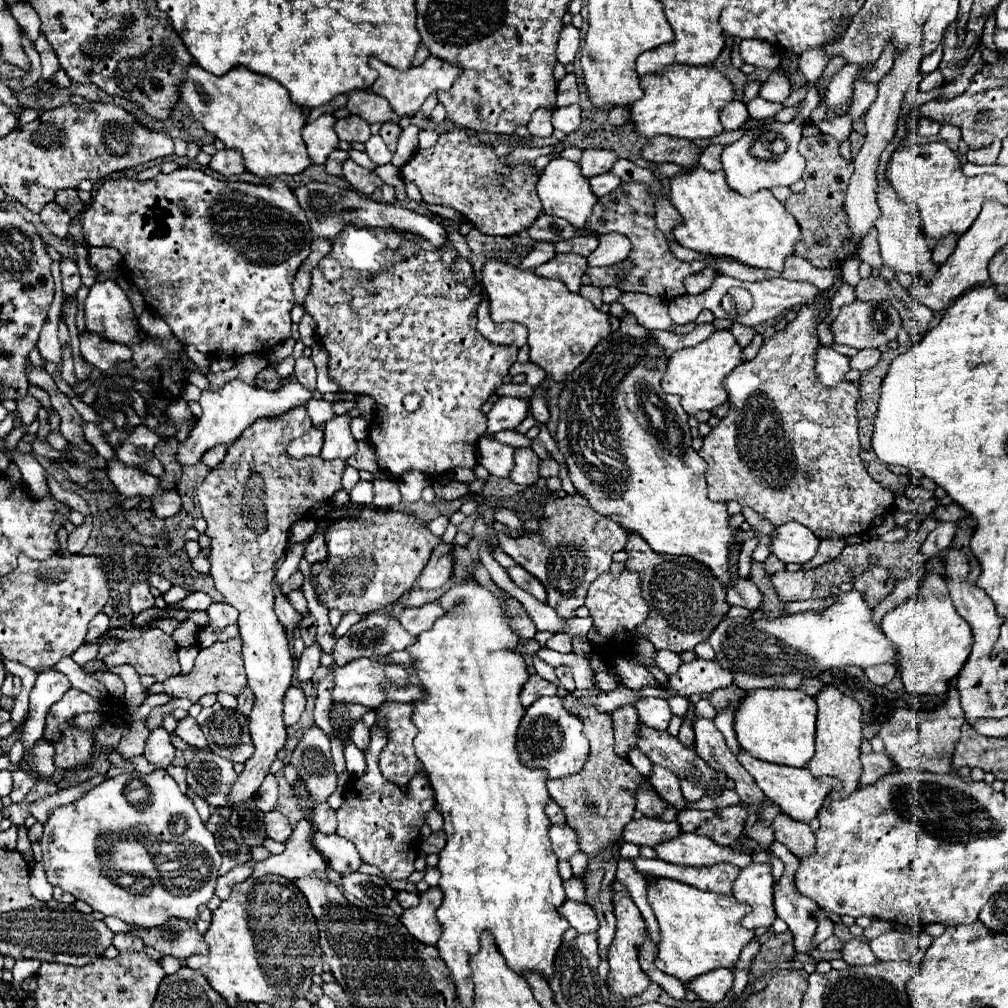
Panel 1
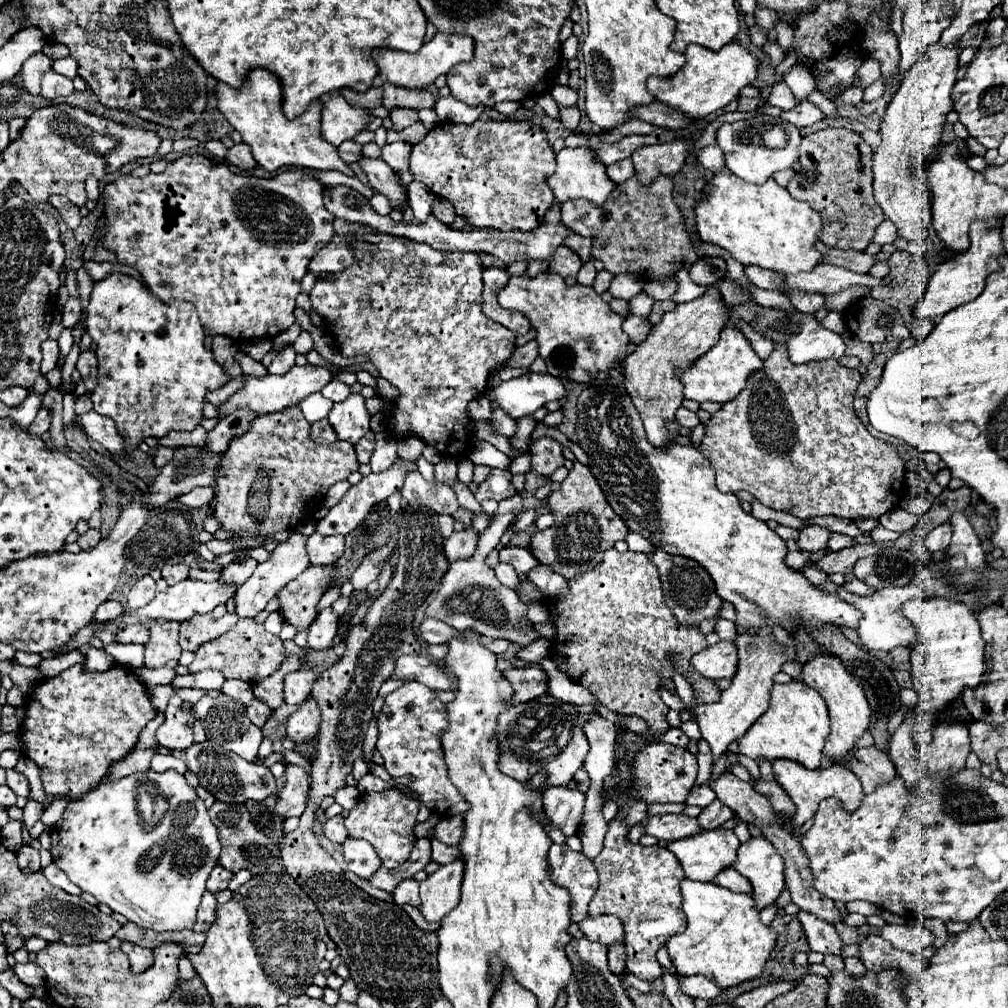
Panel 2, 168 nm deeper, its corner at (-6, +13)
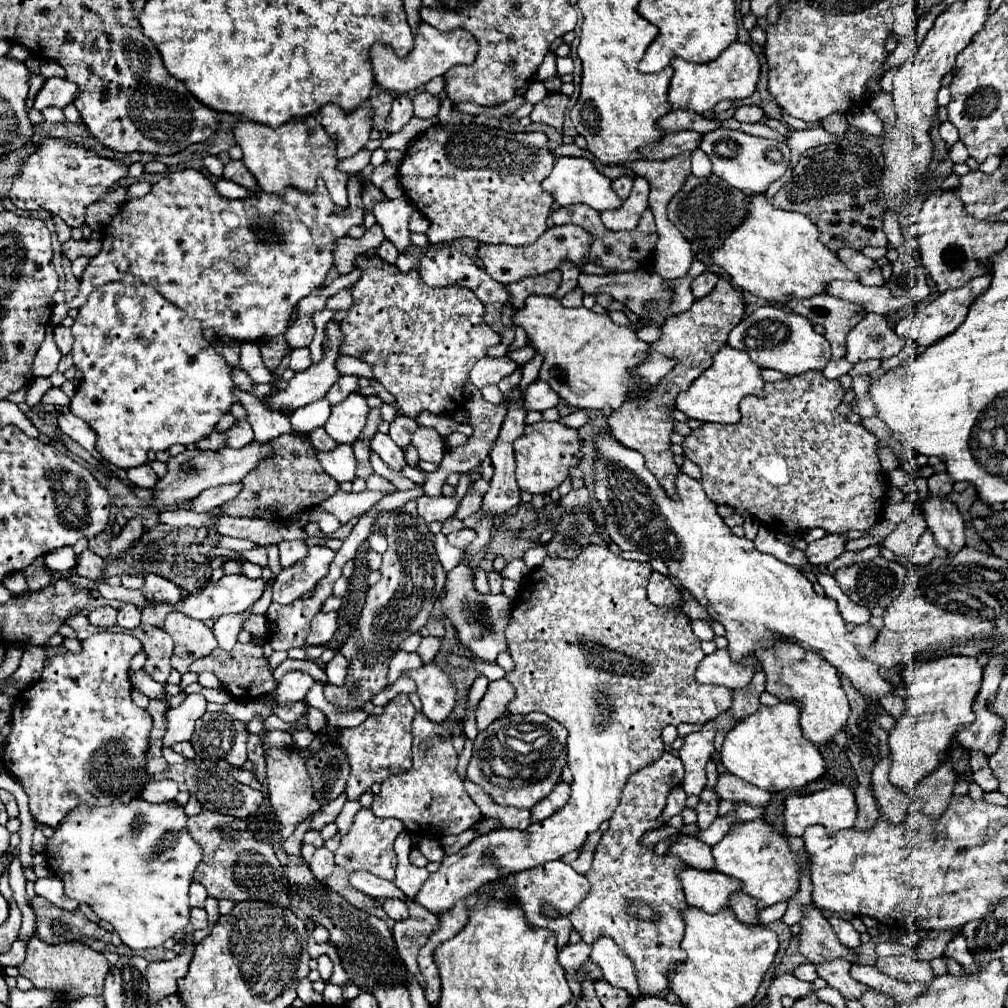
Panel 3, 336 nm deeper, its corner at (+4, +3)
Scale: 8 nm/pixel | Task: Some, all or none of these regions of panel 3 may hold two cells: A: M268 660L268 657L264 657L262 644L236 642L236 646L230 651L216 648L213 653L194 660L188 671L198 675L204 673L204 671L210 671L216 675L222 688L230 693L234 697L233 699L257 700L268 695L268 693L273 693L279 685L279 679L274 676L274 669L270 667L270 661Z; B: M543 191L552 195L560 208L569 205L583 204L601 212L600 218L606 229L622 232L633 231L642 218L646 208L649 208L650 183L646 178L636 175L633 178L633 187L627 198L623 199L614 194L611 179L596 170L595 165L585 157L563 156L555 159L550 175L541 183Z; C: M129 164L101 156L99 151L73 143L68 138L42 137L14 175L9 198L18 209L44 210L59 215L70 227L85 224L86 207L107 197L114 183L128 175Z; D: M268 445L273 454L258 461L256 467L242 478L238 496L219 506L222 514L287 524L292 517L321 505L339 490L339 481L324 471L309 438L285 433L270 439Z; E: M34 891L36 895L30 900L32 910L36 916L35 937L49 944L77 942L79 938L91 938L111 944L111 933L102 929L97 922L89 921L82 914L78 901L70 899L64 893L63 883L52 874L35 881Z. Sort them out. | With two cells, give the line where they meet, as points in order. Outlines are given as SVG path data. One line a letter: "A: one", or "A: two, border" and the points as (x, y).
A: one
B: two, border (624, 199), (618, 208), (601, 212)
C: one
D: one
E: two, border (36, 894), (43, 896), (58, 907), (77, 910)

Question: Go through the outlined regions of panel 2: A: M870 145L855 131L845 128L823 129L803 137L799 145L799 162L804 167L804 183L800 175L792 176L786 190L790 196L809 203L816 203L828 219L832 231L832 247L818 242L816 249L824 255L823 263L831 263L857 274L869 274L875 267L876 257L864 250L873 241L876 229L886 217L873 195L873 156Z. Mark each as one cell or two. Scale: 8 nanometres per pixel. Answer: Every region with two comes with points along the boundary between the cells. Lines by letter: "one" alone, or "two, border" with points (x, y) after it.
A: two, border (832, 247), (834, 245), (839, 248), (851, 248), (863, 252)

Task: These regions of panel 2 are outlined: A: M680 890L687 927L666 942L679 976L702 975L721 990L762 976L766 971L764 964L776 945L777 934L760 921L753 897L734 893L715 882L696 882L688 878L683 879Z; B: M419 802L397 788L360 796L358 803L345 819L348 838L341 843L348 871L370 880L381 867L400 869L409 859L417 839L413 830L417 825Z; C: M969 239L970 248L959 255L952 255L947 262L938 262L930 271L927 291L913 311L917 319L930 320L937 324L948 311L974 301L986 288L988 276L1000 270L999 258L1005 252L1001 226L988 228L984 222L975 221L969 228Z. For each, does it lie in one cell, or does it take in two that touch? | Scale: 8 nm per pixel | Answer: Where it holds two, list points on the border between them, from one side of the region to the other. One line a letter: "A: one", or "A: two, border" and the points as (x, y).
A: one
B: two, border (348, 838), (363, 838), (375, 850), (383, 865)
C: one

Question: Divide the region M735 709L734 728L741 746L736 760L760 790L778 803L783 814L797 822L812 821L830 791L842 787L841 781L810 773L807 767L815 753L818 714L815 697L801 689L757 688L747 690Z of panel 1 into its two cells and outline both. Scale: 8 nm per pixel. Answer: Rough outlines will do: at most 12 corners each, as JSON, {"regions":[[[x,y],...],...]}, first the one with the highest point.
{"regions":[[[747,690],[735,709],[743,750],[807,767],[815,753],[815,697]],[[736,760],[797,822],[817,817],[841,781],[808,767]]]}

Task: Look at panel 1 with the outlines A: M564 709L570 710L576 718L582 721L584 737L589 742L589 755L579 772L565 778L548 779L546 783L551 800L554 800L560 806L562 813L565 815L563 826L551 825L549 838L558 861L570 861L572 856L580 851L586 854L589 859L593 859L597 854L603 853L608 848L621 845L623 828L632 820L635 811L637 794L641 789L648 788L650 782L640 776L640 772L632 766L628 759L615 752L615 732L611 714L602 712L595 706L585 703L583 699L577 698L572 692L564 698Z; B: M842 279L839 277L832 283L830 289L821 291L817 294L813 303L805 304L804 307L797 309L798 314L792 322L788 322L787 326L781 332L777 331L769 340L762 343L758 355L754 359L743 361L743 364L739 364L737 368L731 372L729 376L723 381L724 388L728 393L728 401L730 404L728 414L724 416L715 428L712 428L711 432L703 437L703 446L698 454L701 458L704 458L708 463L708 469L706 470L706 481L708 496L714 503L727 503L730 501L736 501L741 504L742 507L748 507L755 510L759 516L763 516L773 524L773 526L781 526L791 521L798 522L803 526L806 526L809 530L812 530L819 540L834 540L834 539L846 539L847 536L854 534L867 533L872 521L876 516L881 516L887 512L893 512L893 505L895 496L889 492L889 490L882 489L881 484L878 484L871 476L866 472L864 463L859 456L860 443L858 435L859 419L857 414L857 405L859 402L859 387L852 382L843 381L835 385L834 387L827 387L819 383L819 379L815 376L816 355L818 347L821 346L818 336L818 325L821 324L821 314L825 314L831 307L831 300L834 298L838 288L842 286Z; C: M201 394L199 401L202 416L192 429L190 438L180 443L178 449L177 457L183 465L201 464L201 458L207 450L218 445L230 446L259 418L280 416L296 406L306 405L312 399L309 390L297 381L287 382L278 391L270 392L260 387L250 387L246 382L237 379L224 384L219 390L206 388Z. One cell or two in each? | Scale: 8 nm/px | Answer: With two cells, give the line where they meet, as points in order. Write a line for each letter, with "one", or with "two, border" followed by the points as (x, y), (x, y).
A: two, border (565, 824), (567, 823), (577, 834), (580, 850)
B: one
C: one

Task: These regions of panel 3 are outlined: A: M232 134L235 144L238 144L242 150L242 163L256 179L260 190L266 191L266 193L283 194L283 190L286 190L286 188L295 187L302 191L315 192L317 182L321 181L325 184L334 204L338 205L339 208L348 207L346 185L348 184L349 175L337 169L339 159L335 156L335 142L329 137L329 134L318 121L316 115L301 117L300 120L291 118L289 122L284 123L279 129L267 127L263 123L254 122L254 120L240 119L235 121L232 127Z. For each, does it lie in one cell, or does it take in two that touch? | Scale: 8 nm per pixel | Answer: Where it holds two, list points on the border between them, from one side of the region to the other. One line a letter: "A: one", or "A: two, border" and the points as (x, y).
A: one

